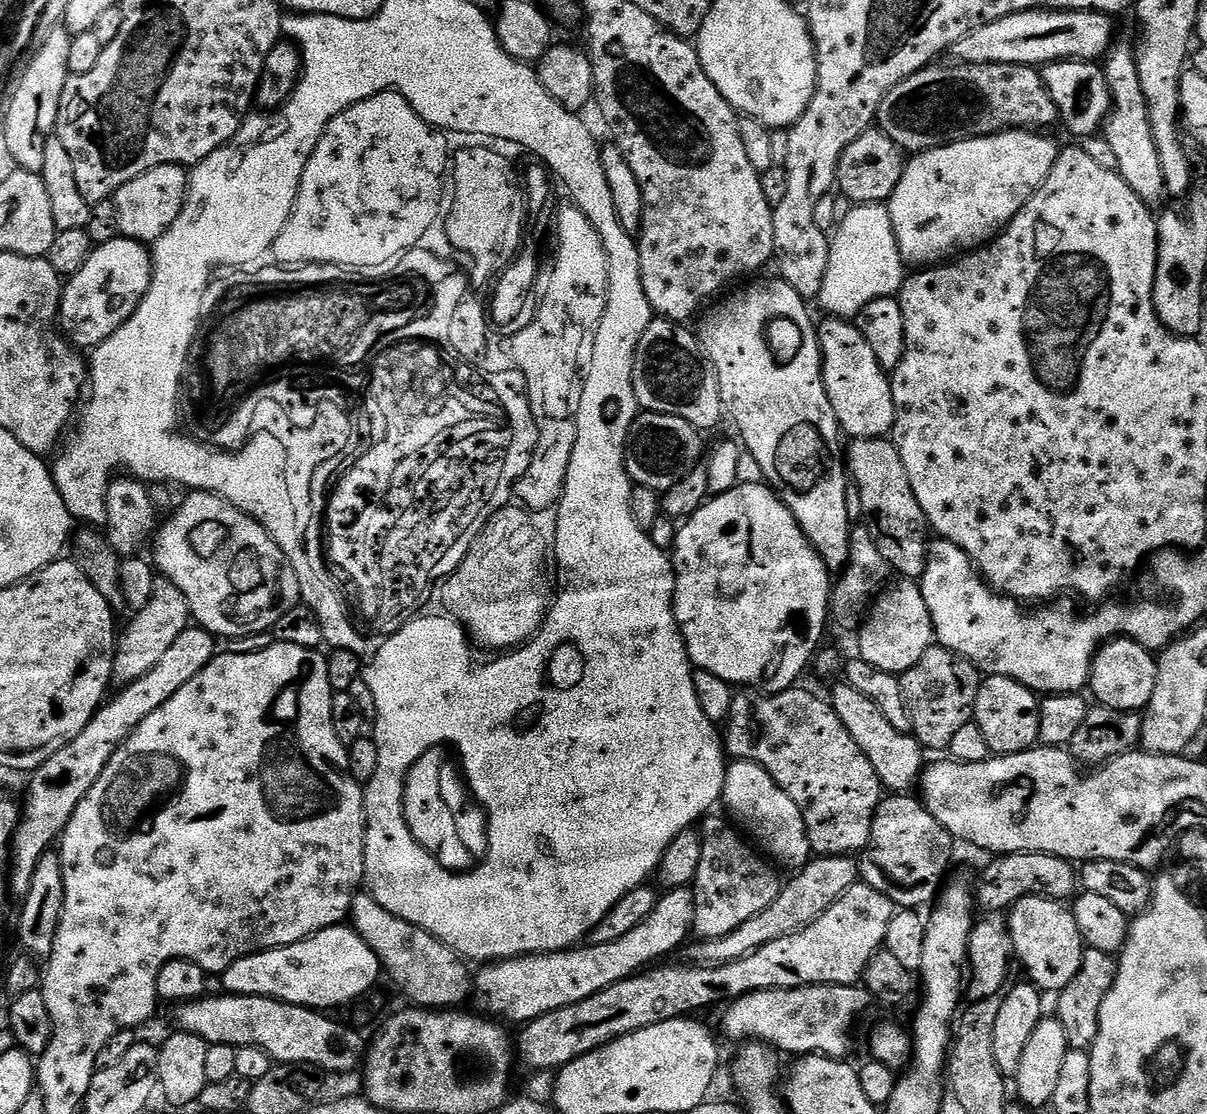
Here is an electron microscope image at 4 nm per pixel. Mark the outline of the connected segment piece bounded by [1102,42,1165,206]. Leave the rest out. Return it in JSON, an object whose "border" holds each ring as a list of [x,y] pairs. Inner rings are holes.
{"border":[[[1120,42],[1113,43],[1102,67],[1104,77],[1108,80],[1108,89],[1112,92],[1112,111],[1102,129],[1102,139],[1108,143],[1110,150],[1114,150],[1114,158],[1118,158],[1116,171],[1126,186],[1130,186],[1130,190],[1134,190],[1145,204],[1156,206],[1160,196],[1165,195],[1162,160],[1158,158],[1158,148],[1154,146],[1154,134],[1150,134],[1148,107],[1138,82],[1136,53]]]}

